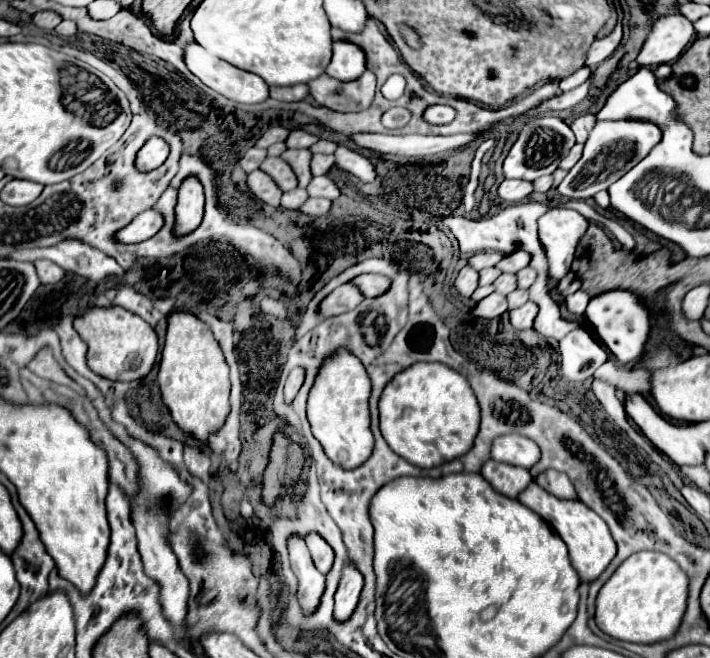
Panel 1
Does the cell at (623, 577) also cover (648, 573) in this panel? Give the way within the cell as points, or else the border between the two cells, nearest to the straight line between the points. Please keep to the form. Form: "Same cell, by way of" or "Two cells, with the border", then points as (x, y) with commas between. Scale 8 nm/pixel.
Same cell, by way of (637, 566)

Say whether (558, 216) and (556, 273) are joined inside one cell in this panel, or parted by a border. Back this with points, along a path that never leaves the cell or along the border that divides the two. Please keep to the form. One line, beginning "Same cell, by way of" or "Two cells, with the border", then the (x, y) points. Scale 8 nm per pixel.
Same cell, by way of (560, 244)

